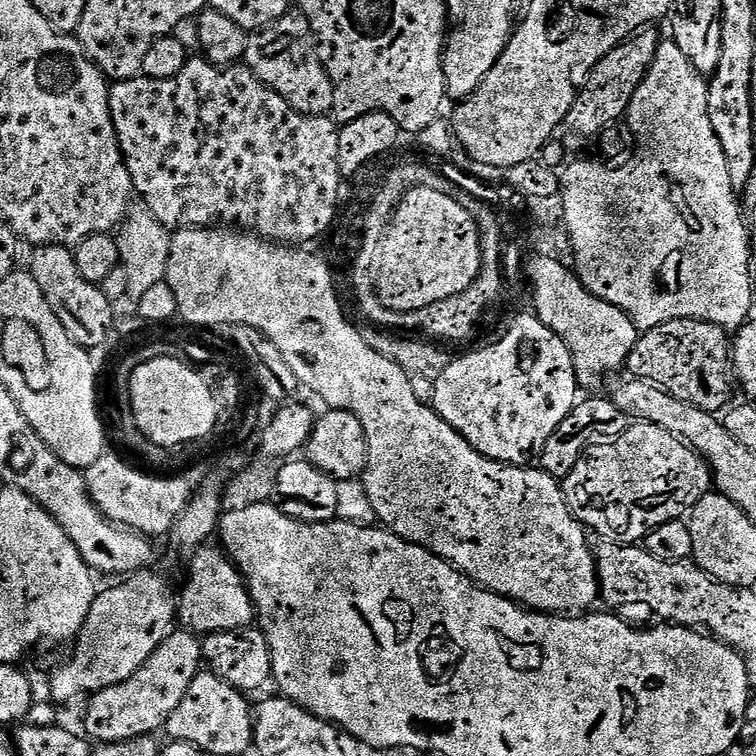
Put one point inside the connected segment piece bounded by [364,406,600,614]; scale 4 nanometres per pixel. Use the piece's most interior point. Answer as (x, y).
(508, 528)

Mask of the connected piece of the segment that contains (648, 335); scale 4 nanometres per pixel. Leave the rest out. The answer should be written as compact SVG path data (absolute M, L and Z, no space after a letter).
M671 320L657 328L647 329L637 339L634 350L628 356L627 371L633 377L648 380L657 384L661 392L667 392L676 400L689 404L692 408L700 408L709 414L719 413L729 407L728 399L734 388L734 373L732 371L732 345L730 336L725 329L705 320Z

